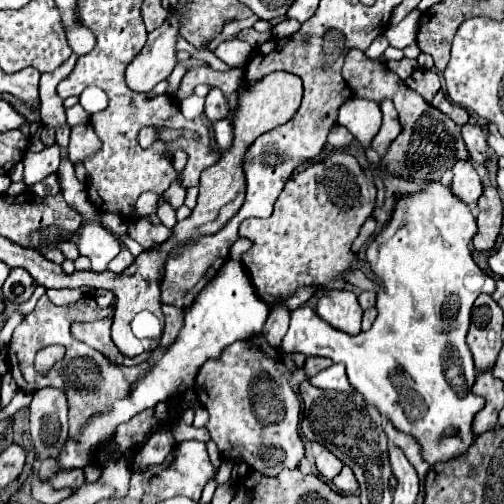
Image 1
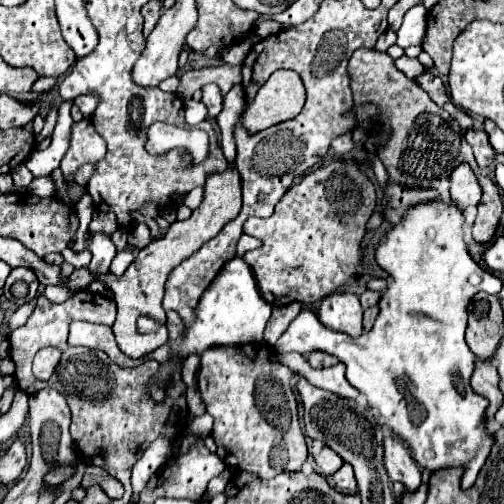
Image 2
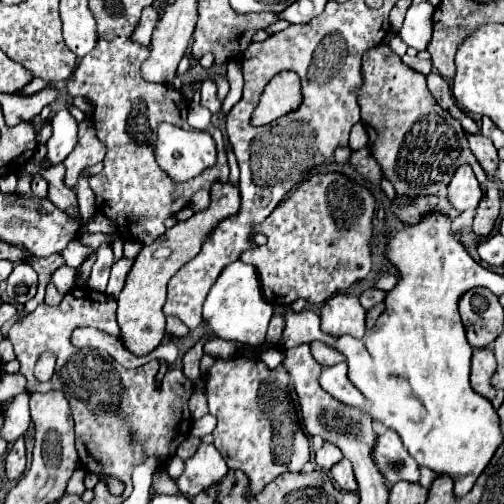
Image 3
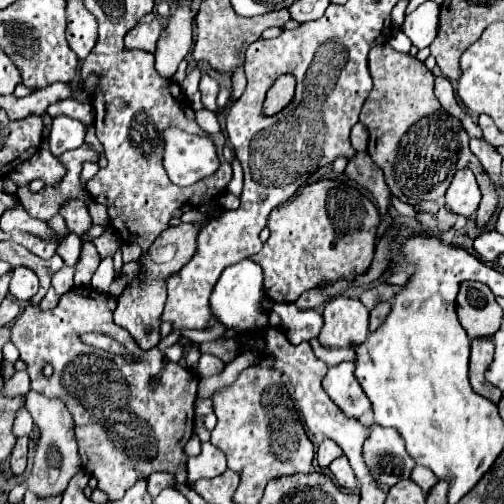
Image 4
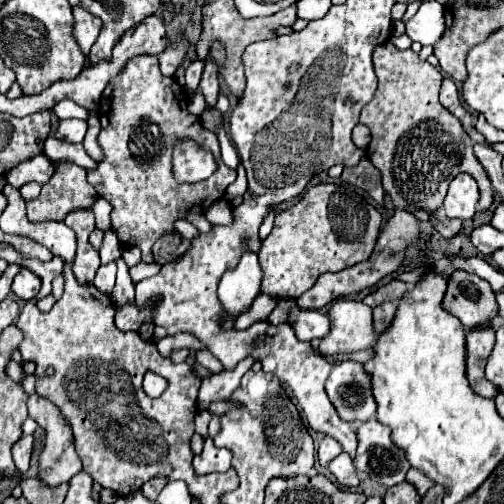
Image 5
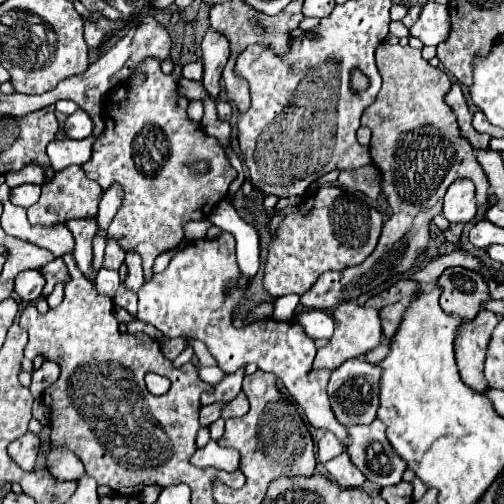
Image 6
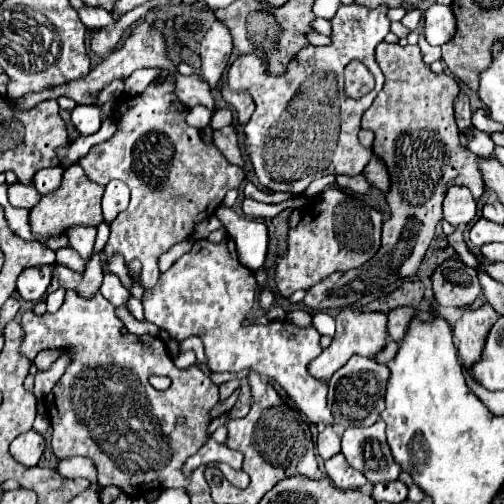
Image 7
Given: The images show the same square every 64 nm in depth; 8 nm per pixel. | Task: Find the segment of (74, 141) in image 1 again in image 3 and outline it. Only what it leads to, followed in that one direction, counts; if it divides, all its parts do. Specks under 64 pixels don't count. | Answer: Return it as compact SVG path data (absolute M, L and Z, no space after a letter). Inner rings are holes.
M82 122L80 124L80 144L66 156L64 166L66 166L66 186L74 188L74 182L78 174L86 168L92 166L100 160L104 160L106 148L100 140L96 140L96 130L92 122Z

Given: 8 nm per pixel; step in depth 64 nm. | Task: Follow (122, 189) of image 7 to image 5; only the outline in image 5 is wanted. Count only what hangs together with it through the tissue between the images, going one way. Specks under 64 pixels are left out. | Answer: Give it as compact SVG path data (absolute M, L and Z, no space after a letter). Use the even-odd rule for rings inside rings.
M98 198L96 204L92 206L92 212L96 216L96 228L98 230L110 230L110 212L112 212L112 204L108 204L106 198Z

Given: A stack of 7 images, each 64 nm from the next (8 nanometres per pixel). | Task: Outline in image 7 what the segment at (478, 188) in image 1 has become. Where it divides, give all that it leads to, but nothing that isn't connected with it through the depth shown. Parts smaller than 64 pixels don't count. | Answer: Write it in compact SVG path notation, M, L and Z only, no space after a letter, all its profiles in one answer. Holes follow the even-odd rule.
M452 186L444 200L444 220L452 226L466 226L476 216L476 202L468 188Z

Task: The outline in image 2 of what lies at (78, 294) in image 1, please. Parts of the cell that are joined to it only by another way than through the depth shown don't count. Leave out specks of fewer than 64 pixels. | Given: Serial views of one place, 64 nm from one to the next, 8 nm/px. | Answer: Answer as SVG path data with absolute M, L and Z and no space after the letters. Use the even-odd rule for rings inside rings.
M48 286L48 288L44 290L44 296L46 296L50 302L54 302L54 304L60 304L60 302L68 300L70 294L72 294L72 290L70 290L70 288L62 288L62 286Z

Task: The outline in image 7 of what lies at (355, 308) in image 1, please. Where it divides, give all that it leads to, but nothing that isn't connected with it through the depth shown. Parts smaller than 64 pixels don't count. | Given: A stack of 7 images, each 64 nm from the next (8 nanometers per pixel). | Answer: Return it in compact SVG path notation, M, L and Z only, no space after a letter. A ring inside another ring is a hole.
M344 308L338 316L336 316L336 334L332 338L332 344L308 364L308 372L320 380L320 382L328 382L332 378L332 374L342 368L350 356L360 354L366 358L374 358L378 352L384 350L388 342L388 316L382 312L358 312L354 308Z

